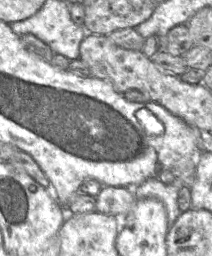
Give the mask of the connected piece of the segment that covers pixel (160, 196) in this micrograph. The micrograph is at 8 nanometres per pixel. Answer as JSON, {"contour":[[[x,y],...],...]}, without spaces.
{"contour":[[[157,177],[149,178],[140,184],[135,190],[135,198],[154,198],[163,203],[167,213],[168,228],[175,223],[182,214],[178,207],[178,192],[182,184],[177,179],[172,184],[164,184]]]}

